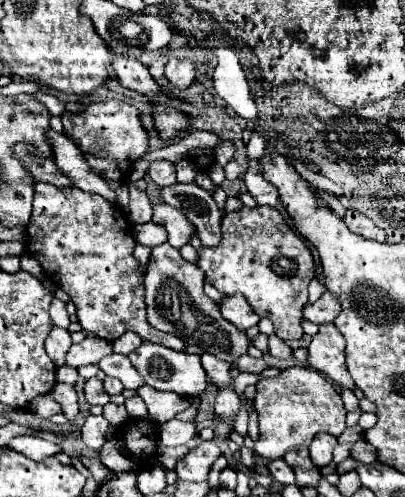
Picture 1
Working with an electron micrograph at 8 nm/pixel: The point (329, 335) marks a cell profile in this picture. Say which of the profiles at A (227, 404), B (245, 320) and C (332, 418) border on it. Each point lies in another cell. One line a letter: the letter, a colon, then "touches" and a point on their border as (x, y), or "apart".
A: apart
B: apart
C: touches (325, 376)

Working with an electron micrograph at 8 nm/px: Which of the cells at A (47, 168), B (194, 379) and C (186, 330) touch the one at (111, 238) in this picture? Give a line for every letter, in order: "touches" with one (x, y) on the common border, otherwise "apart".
A: touches (54, 185)
B: touches (163, 345)
C: touches (147, 317)

